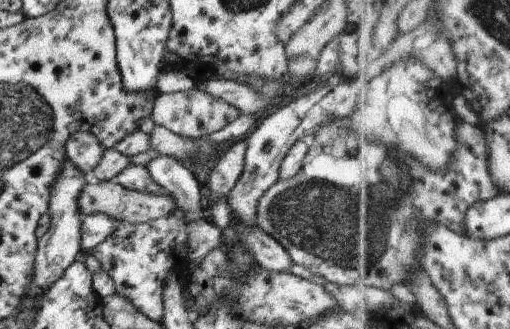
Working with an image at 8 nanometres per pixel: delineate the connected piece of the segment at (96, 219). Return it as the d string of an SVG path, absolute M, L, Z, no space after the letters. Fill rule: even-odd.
M93 213L82 217L82 225L80 229L80 249L83 252L92 251L104 239L108 239L114 229L120 224L112 217L103 213Z

